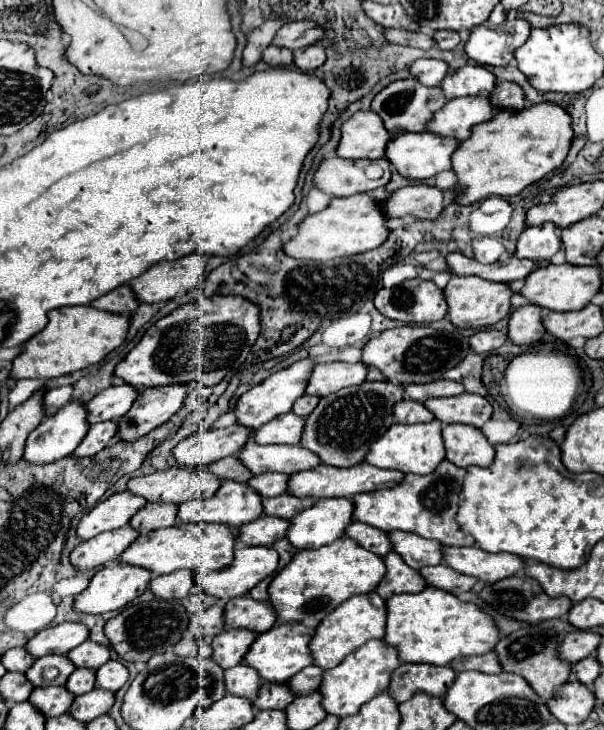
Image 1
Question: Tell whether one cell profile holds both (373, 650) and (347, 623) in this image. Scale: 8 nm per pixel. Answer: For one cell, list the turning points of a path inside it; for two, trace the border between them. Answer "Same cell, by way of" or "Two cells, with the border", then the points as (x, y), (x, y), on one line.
Two cells, with the border (324, 671), (338, 666), (345, 659), (345, 656), (354, 652), (369, 640), (383, 639)

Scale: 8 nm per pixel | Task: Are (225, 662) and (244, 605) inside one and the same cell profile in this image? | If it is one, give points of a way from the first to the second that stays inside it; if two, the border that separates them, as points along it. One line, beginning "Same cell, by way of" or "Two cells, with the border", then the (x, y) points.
Two cells, with the border (224, 628), (247, 629), (248, 631), (255, 632), (256, 635)

